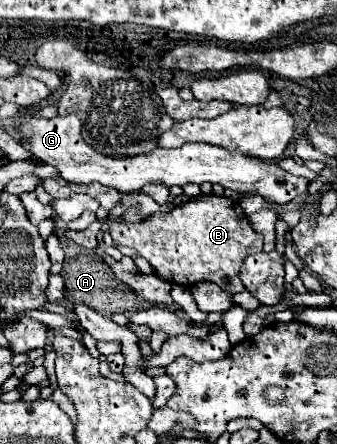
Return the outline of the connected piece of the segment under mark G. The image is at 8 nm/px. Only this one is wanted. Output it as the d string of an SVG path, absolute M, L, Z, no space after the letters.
M24 115L16 123L16 131L20 143L28 145L32 155L36 155L42 163L54 165L60 171L62 179L78 185L100 183L102 187L112 187L120 193L132 193L140 191L146 183L166 183L168 187L188 183L218 183L236 193L258 193L274 205L286 205L292 199L304 195L308 189L308 181L304 177L294 177L280 169L276 163L252 159L240 153L230 153L208 143L186 143L178 149L154 149L150 153L138 153L132 157L104 155L92 149L82 139L78 121L80 119L76 115L58 115L54 119Z

